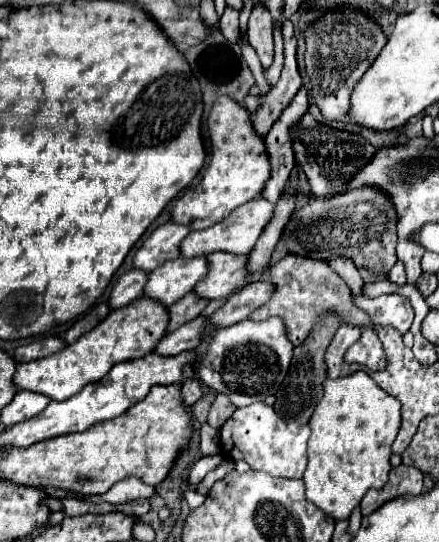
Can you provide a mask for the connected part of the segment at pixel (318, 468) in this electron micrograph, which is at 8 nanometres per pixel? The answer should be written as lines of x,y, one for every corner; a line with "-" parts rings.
357,371
345,379
327,379
323,389
325,395
315,407
309,421
309,463
303,477
307,487
305,497
319,509
323,509
329,517
349,519
351,511
361,503
363,495
369,489
381,489
387,483
387,475
391,471
391,445
401,427
401,405
395,397
379,389
379,385
375,385
375,381
363,371

